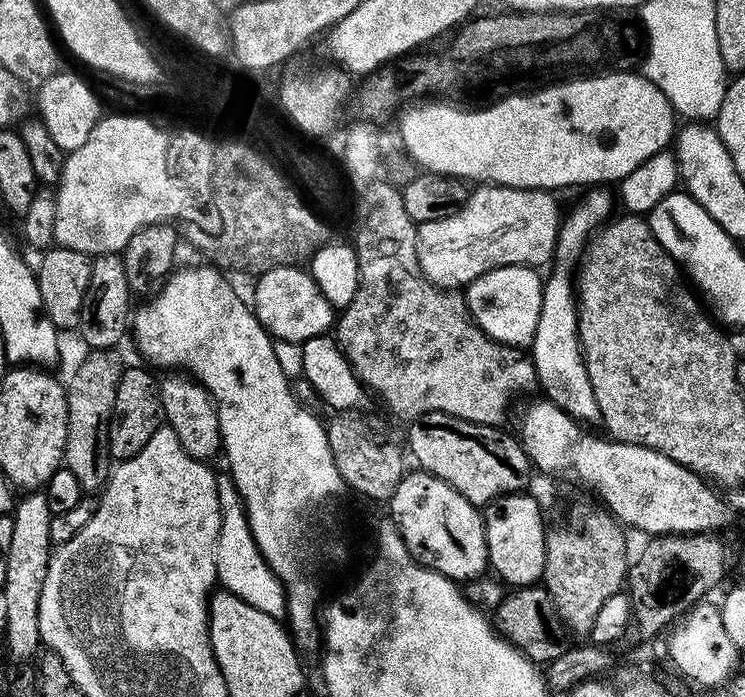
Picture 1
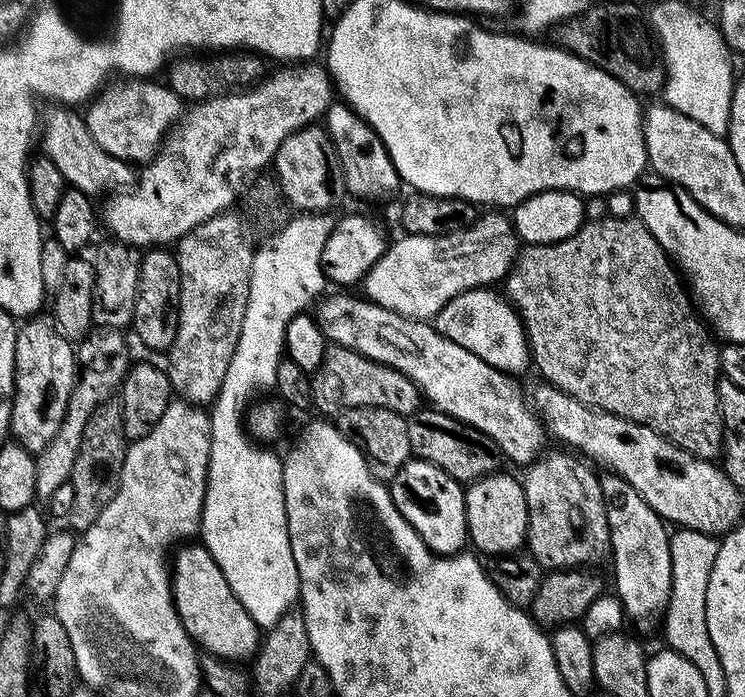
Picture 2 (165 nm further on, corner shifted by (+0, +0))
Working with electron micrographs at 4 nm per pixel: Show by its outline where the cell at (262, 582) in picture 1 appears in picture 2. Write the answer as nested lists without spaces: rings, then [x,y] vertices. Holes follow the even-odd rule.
[[[331,211],[299,213],[282,230],[262,243],[260,248],[255,249],[246,302],[246,318],[242,318],[242,334],[238,338],[234,358],[230,358],[230,366],[226,370],[226,378],[222,382],[220,393],[217,394],[209,413],[210,462],[207,468],[206,498],[200,515],[198,536],[204,548],[210,550],[214,562],[218,562],[218,570],[226,574],[226,582],[230,582],[230,590],[234,590],[238,602],[246,606],[246,614],[254,618],[254,622],[261,630],[272,628],[274,622],[282,618],[282,614],[293,609],[300,599],[300,579],[298,566],[294,566],[294,554],[290,550],[290,534],[286,522],[286,502],[282,482],[283,459],[264,449],[267,447],[255,444],[249,439],[242,421],[246,416],[246,405],[253,399],[251,396],[255,392],[260,392],[263,388],[275,389],[278,362],[285,355],[286,326],[307,309],[304,307],[308,303],[311,305],[325,291],[323,288],[326,287],[326,281],[320,265],[322,248],[333,232],[336,222],[337,217]]]

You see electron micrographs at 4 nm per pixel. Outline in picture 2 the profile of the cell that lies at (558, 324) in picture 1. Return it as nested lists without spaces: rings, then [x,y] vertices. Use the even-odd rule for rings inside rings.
[[[605,471],[600,476],[602,498],[606,510],[606,522],[610,526],[610,565],[616,575],[616,592],[618,604],[630,619],[636,620],[640,628],[648,628],[652,619],[659,617],[668,607],[668,599],[672,593],[672,571],[670,570],[670,532],[665,521],[626,482],[626,478],[617,472]]]

